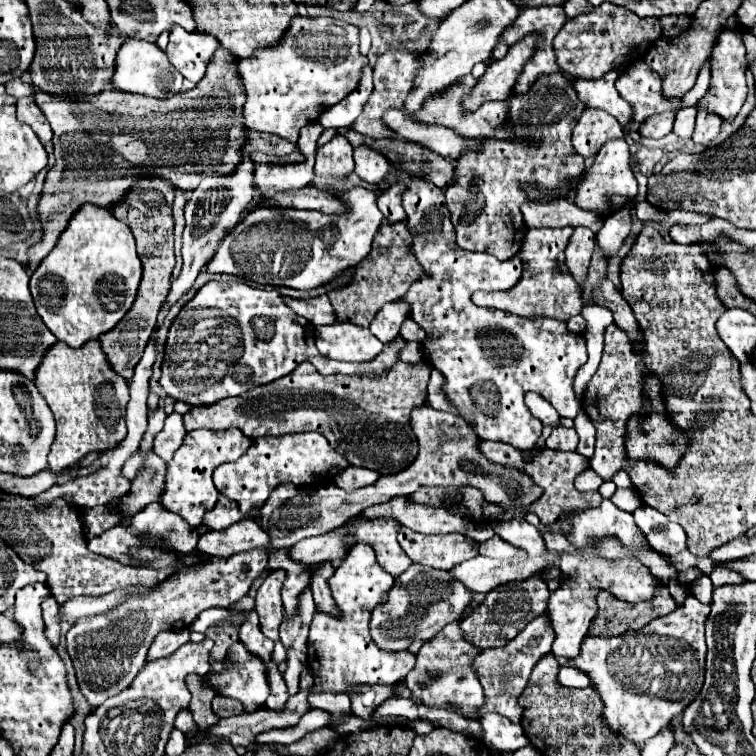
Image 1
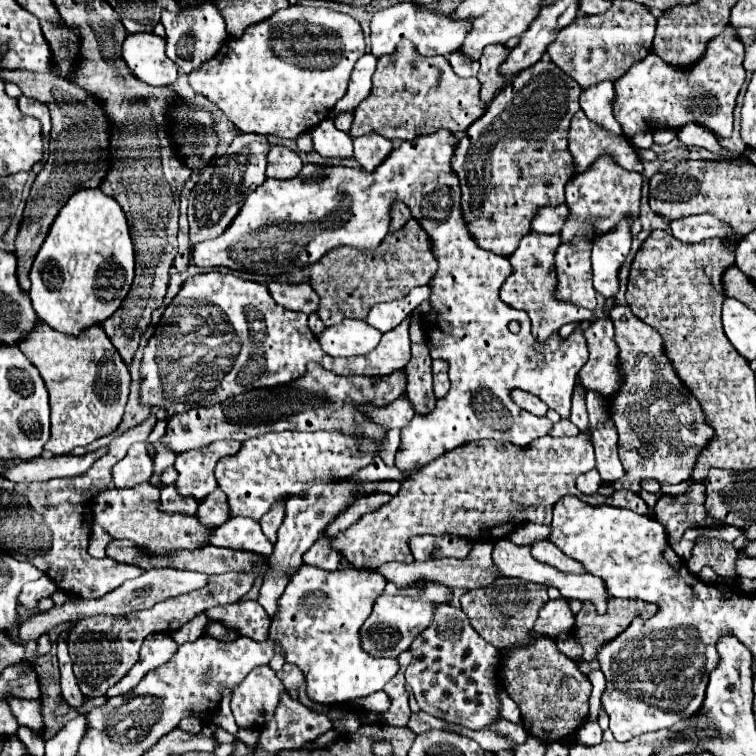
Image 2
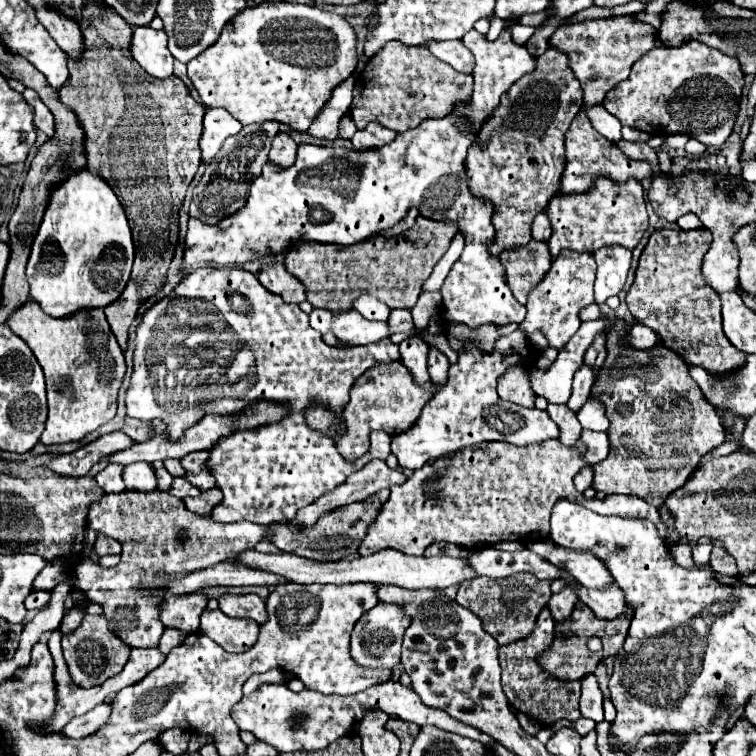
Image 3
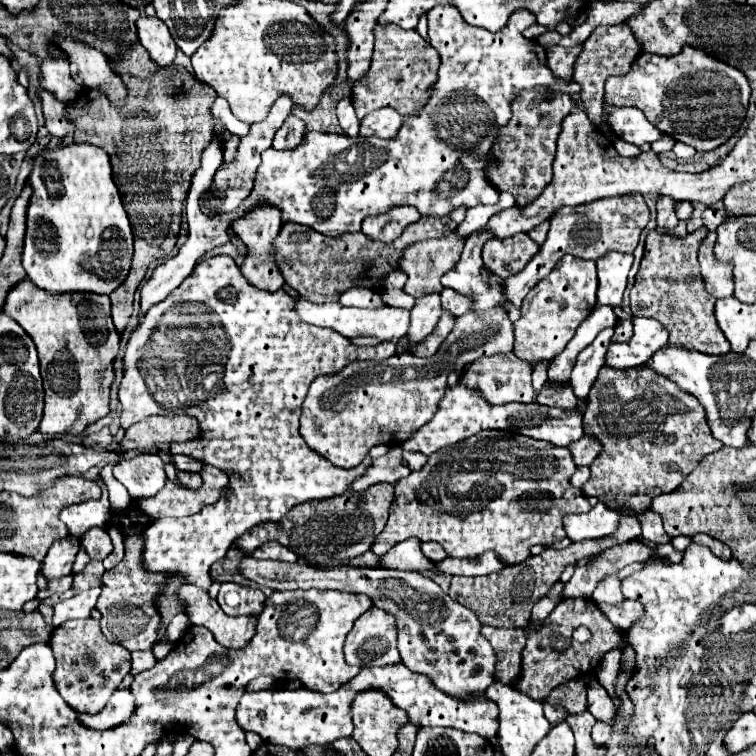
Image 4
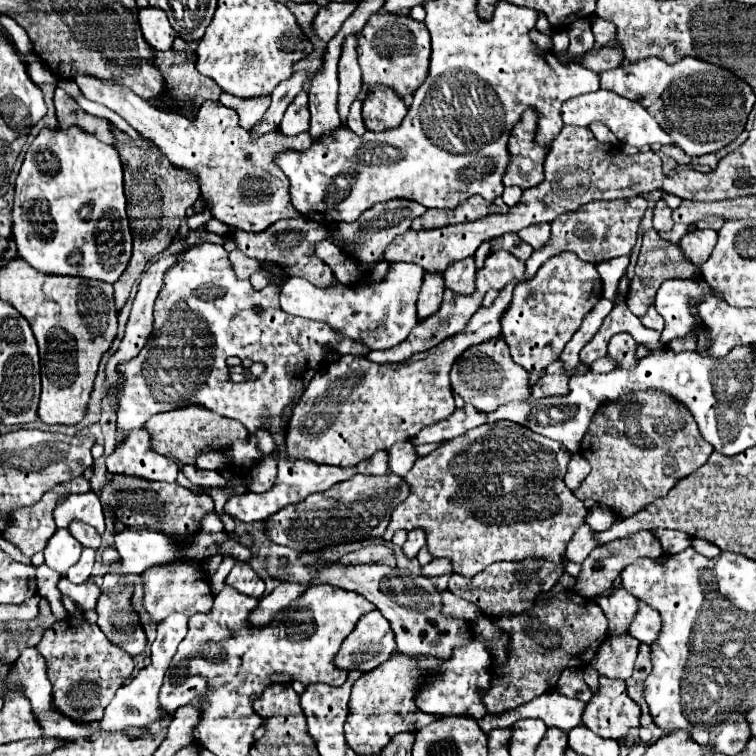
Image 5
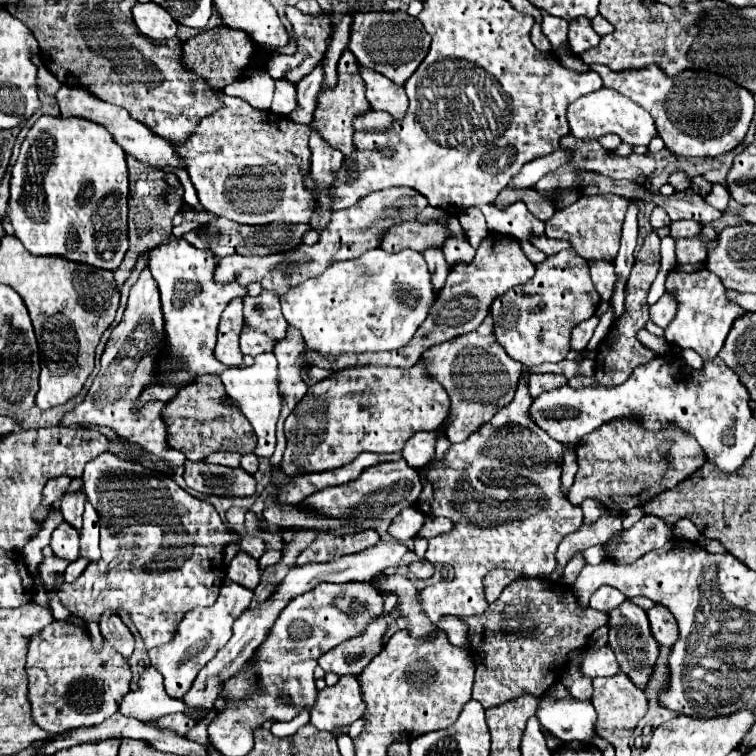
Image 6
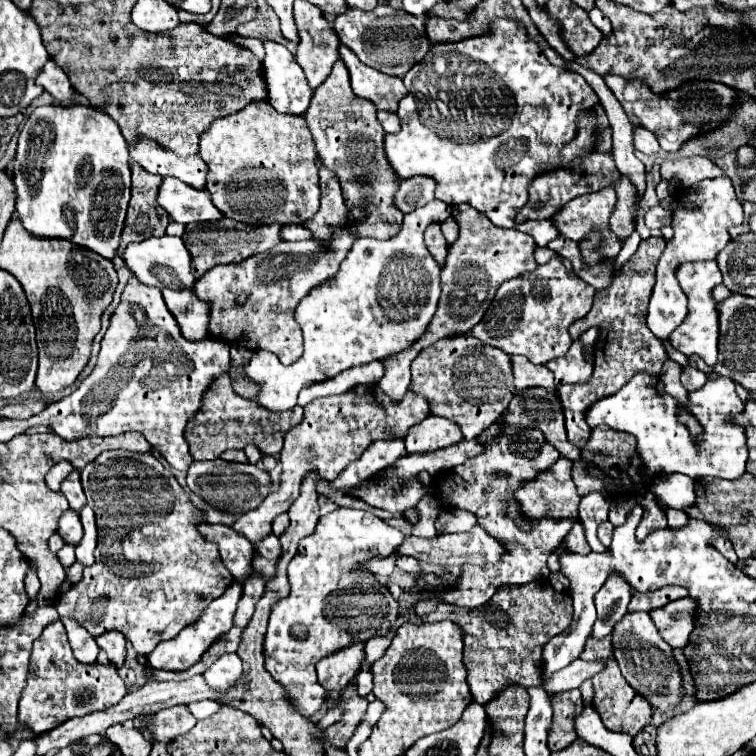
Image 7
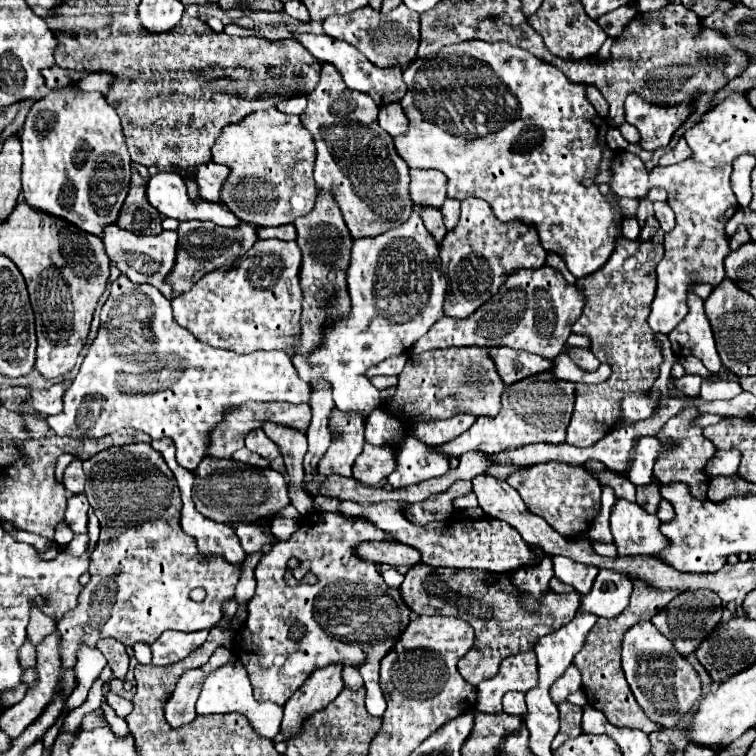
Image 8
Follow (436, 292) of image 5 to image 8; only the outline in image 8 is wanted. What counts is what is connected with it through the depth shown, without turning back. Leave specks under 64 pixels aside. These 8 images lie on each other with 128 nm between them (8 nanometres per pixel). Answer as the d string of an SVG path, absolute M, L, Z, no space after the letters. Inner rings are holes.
M424 206L424 208L420 208L420 216L422 216L424 226L426 226L426 228L432 232L432 236L436 238L436 242L440 242L440 240L444 238L444 234L446 234L446 226L444 226L444 222L442 222L440 210L434 208L434 206Z

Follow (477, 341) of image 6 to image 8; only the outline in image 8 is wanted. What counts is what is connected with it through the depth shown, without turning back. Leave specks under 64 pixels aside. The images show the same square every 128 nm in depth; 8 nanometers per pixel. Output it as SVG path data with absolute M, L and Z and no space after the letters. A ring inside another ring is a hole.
M468 346L430 350L410 356L404 370L398 374L396 394L384 404L384 412L398 418L406 430L414 428L422 420L450 418L458 412L496 416L496 412L500 412L500 394L504 390L504 382L484 352L486 348Z

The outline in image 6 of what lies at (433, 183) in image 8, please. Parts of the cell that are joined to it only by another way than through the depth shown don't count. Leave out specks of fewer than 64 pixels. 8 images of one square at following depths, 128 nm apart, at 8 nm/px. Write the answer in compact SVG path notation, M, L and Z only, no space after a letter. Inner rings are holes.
M398 186L398 188L386 188L380 192L372 192L358 200L354 206L336 210L332 214L330 224L320 234L320 242L314 246L300 244L292 250L270 254L270 256L228 256L220 260L214 268L214 282L216 284L232 284L238 282L240 286L246 286L250 282L258 282L264 290L272 290L276 294L286 294L290 288L296 288L310 280L312 276L320 276L328 266L342 260L354 260L356 256L364 254L370 248L378 248L380 244L380 232L388 228L388 224L398 224L404 220L414 220L424 208L428 200L414 188Z

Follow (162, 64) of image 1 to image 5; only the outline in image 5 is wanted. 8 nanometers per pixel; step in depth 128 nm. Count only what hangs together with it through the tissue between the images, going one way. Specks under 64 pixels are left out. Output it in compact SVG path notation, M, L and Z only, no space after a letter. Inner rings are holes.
M140 8L138 10L138 22L142 28L142 34L146 42L156 50L170 50L172 42L176 38L176 32L172 24L168 22L168 16L160 8Z

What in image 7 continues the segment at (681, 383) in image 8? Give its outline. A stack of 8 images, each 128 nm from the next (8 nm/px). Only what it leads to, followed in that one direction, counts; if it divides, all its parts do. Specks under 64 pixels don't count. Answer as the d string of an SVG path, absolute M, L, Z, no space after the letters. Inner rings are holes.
M686 366L684 372L682 372L682 382L686 384L686 390L692 392L692 390L698 390L706 384L706 374L700 372L698 368L692 368L692 366Z

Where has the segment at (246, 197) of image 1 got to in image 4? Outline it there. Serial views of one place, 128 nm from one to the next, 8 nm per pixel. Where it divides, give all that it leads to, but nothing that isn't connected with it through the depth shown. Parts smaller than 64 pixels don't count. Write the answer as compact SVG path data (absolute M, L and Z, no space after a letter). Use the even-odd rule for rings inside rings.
M280 96L272 108L270 108L270 114L262 120L262 122L256 122L250 126L250 132L246 136L240 138L240 146L238 146L238 158L236 162L232 164L222 164L218 170L216 170L216 176L214 176L214 188L210 190L208 194L208 202L206 202L206 212L208 214L224 214L224 212L232 212L236 210L244 198L252 192L252 184L254 184L254 176L256 176L256 170L260 166L260 154L262 150L270 148L272 146L272 138L276 134L276 130L284 124L286 116L290 114L292 110L292 98L290 96Z

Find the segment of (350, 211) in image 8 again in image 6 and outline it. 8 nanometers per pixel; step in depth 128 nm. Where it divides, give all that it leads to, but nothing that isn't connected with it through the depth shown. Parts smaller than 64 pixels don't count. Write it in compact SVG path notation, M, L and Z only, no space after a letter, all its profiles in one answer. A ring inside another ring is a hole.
M344 50L338 60L338 82L336 82L336 86L326 88L318 94L318 102L316 102L316 110L314 110L314 118L312 118L312 126L318 130L322 140L326 140L332 148L340 150L346 156L356 150L354 128L352 128L354 118L370 112L368 100L364 96L364 84L360 84L360 76L356 76L356 68L358 68L356 58L352 56L352 52ZM402 222L386 228L382 232L380 248L386 252L398 252L400 248L412 248L416 252L424 252L432 244L442 246L446 238L446 226L440 224L440 234L430 234L430 226L420 222Z

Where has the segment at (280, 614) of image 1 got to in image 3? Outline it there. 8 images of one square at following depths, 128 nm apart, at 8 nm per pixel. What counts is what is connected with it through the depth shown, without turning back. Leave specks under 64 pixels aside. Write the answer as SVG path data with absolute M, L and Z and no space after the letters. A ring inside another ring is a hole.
M370 460L364 468L360 468L352 476L348 476L348 480L344 484L340 484L340 488L336 488L336 492L328 492L328 496L322 496L320 500L302 508L296 514L296 518L292 520L292 524L294 526L312 526L322 512L334 510L344 504L366 500L368 496L376 494L378 490L390 488L394 484L402 484L404 480L406 480L404 472L390 470L384 460Z

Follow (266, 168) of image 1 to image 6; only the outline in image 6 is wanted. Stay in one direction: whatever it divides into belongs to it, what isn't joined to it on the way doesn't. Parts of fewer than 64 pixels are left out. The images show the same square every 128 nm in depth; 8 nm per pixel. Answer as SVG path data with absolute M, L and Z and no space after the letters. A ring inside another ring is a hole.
M318 62L316 68L304 76L298 86L296 86L296 92L298 92L298 106L288 118L290 120L296 120L296 122L304 122L304 124L310 124L312 122L312 112L316 108L316 96L322 88L322 82L324 82L324 62Z

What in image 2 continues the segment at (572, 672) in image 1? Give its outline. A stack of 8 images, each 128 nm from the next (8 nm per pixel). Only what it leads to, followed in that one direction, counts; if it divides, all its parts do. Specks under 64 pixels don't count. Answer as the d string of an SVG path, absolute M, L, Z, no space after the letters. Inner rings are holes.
M592 670L588 674L590 682L592 682L592 718L588 718L590 722L594 722L598 718L598 712L600 712L600 698L606 690L606 680L604 680L604 674L602 670Z

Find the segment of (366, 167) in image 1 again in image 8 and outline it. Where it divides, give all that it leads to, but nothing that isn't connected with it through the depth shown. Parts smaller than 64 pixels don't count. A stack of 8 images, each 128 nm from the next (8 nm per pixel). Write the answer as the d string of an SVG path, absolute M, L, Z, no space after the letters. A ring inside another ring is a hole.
M292 32L292 36L302 42L302 46L322 64L330 62L338 68L338 72L342 74L344 82L348 84L350 90L358 90L364 94L370 94L374 98L374 102L378 102L378 106L390 104L390 102L400 102L406 94L406 84L402 82L402 68L394 66L394 68L378 68L374 66L370 60L364 60L364 56L360 56L360 52L356 52L356 48L352 48L350 44L344 44L342 40L336 40L332 36L318 36L312 32Z

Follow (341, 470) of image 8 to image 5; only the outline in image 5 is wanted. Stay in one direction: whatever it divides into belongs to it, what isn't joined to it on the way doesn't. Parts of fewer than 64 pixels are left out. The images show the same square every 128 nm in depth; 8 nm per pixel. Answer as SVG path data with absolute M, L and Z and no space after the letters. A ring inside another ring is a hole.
M508 284L490 308L480 308L462 332L404 362L374 364L364 356L342 356L340 362L320 368L290 414L286 434L288 458L354 466L378 450L390 450L396 442L412 440L426 426L446 420L456 410L448 378L454 360L464 348L500 336L500 316L512 300L514 286Z

